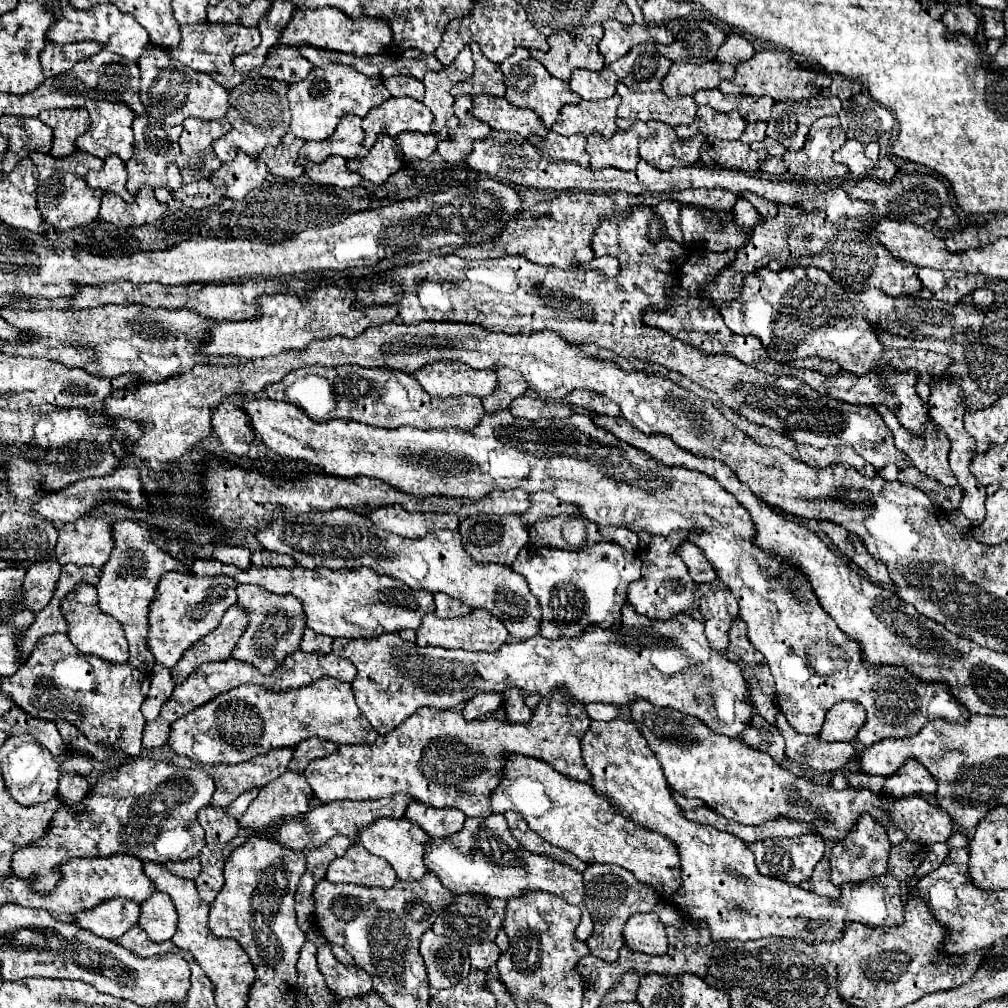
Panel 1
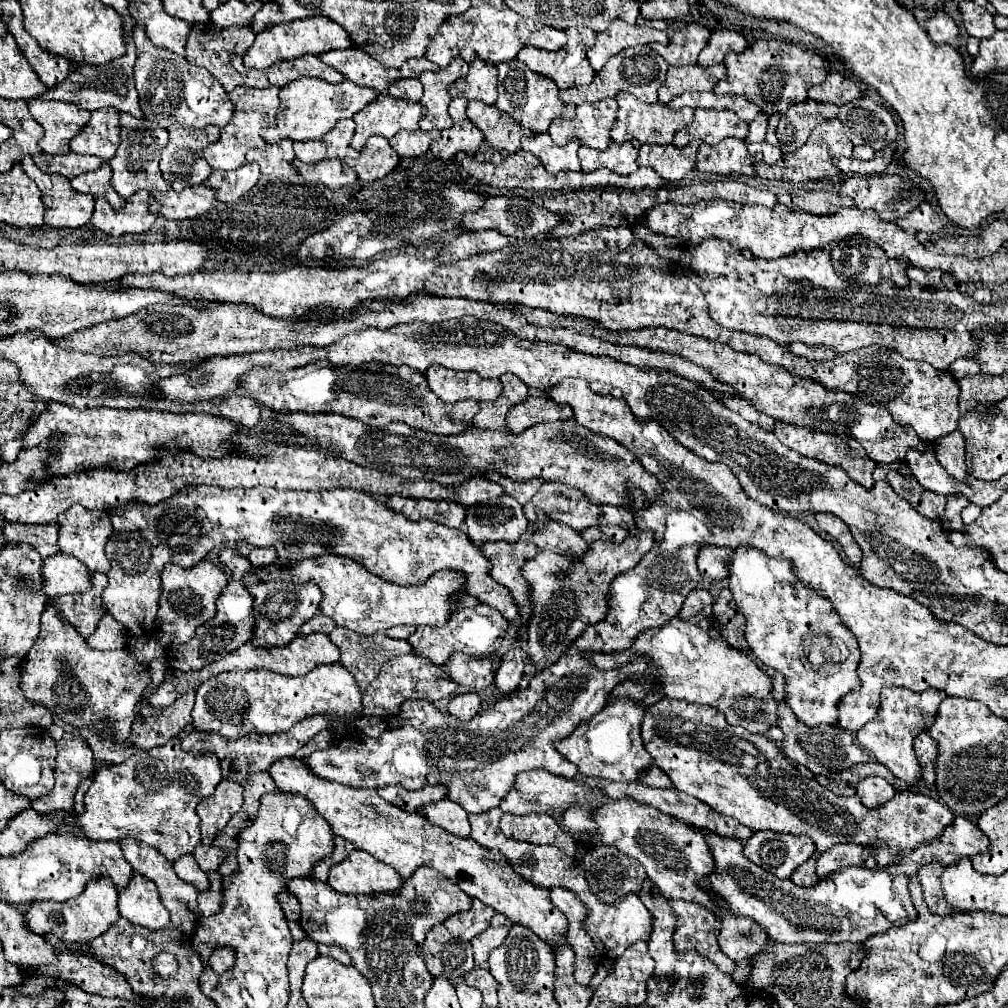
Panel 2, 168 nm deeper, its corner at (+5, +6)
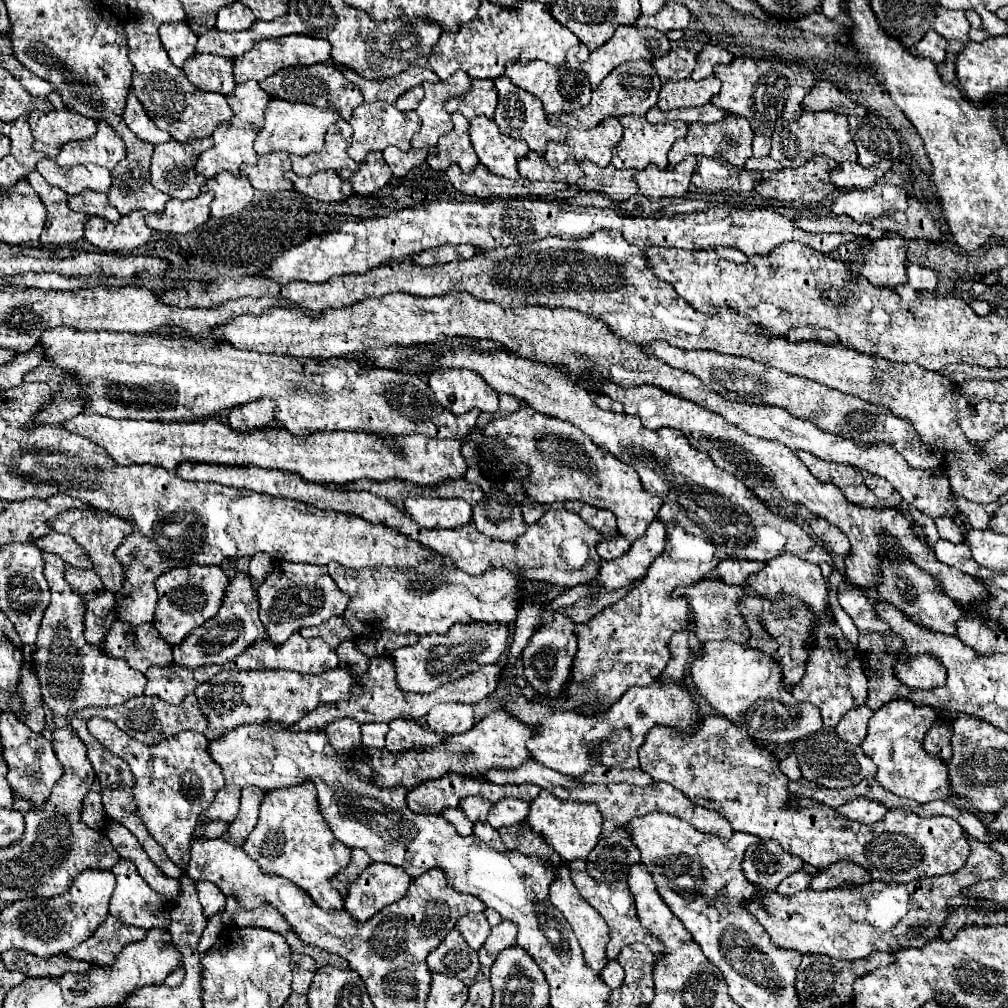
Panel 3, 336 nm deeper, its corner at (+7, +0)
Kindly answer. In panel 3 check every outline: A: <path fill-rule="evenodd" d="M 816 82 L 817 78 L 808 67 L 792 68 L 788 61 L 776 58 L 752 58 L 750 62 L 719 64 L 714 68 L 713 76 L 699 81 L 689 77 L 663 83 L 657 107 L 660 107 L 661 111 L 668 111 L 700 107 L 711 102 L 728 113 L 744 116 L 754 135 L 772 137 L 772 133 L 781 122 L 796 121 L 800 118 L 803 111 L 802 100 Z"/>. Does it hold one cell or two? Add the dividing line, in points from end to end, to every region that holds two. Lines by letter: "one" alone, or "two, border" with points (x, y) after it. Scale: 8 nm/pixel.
A: two, border (714, 75), (720, 80), (721, 86), (710, 99), (711, 101)

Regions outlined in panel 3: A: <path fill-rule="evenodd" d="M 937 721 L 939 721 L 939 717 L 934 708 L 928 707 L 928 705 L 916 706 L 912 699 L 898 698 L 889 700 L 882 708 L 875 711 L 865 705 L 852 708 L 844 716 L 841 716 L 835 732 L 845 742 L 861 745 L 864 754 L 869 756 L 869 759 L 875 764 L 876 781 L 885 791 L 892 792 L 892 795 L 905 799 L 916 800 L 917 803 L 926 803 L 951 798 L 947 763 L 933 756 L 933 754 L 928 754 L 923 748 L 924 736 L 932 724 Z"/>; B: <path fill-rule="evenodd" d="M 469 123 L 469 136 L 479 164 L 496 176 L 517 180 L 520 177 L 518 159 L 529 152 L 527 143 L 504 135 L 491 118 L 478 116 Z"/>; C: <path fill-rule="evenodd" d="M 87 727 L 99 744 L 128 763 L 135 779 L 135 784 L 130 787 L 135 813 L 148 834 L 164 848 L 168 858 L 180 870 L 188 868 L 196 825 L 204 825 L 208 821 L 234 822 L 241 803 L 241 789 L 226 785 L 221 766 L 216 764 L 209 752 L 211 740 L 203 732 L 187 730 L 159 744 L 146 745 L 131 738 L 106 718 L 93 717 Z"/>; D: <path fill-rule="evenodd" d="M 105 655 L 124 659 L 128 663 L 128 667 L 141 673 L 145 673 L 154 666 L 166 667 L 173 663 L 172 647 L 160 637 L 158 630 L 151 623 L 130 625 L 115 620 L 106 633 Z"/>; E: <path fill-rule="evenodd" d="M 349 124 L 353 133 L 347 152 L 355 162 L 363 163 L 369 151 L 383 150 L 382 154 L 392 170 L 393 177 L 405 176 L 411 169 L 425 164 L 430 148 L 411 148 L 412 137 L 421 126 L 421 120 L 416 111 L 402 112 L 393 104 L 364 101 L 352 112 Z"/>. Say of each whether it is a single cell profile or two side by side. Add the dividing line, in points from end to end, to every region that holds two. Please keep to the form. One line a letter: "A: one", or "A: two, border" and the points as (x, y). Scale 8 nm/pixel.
A: two, border (874, 711), (867, 721), (865, 737), (861, 744)
B: one
C: two, border (225, 785), (215, 794), (212, 801), (198, 816), (197, 824)
D: one
E: two, border (410, 146), (407, 150), (402, 150), (396, 145), (390, 144), (383, 150)

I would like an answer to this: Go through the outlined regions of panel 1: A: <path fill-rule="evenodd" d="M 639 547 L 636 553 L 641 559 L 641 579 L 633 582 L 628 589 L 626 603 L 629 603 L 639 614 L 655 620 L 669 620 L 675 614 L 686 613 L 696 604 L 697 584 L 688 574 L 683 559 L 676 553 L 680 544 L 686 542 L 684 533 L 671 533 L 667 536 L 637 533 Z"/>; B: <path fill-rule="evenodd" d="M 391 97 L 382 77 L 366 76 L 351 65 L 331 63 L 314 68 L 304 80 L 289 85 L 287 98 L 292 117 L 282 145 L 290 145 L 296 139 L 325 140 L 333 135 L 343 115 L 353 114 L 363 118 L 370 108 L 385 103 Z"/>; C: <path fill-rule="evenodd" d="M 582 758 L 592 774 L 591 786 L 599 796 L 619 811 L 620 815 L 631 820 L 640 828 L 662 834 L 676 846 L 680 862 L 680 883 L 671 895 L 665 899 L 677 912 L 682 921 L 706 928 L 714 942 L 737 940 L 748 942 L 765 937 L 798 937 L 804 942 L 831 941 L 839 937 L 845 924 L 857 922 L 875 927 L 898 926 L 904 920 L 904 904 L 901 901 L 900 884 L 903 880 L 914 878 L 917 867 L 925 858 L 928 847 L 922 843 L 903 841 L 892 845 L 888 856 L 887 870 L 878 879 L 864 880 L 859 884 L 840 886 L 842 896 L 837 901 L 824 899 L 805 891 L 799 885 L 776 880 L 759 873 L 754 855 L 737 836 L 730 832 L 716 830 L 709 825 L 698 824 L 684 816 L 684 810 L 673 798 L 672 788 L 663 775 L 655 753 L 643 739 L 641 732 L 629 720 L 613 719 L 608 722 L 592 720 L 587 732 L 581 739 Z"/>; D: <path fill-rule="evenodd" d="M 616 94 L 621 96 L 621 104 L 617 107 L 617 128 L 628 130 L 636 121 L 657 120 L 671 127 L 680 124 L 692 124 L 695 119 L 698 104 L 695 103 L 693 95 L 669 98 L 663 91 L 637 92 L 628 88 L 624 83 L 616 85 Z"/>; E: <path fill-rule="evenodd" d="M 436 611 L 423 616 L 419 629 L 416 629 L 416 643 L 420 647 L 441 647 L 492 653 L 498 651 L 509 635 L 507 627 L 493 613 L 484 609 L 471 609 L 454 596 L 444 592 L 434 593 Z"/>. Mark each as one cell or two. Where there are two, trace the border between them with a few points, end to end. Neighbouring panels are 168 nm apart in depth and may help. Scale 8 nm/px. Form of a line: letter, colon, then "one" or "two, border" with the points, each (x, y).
A: one
B: one
C: one
D: one
E: two, border (472, 611), (446, 618), (439, 617), (435, 612)

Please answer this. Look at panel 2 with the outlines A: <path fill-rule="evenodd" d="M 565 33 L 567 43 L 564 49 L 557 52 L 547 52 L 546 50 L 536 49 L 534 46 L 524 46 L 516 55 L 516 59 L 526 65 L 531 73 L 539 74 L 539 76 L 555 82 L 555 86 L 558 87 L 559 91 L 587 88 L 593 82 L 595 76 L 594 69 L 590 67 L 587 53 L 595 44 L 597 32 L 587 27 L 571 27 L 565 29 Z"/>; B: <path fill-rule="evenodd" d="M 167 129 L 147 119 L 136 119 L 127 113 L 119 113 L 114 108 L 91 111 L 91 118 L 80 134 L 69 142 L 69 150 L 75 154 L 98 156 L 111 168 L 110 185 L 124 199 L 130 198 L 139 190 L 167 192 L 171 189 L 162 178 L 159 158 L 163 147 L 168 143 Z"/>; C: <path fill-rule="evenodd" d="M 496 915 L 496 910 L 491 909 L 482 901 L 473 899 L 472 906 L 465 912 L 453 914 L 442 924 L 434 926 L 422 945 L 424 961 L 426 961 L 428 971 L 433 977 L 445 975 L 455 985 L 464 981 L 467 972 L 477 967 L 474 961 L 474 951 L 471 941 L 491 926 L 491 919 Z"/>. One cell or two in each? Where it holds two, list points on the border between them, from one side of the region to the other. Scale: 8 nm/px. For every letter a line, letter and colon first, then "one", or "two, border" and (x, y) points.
A: one
B: two, border (120, 113), (118, 119), (120, 131), (119, 144), (114, 155), (106, 162)
C: two, border (443, 922), (454, 935), (471, 940)

